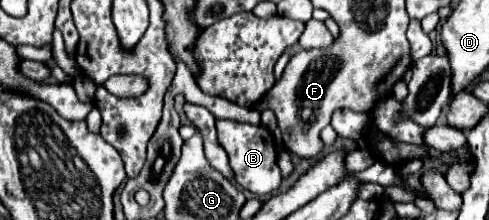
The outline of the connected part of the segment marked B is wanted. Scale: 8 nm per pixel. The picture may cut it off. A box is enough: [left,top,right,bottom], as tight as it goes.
[216,119,282,195]

